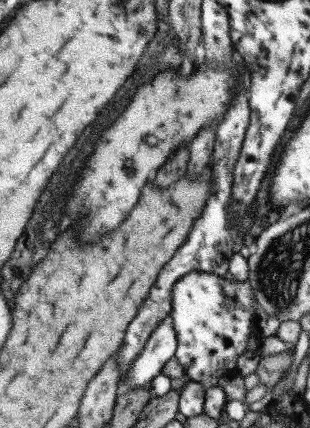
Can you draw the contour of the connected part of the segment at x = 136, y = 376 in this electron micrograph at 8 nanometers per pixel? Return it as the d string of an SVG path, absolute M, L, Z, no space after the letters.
M164 317L148 336L143 350L129 365L125 379L122 379L120 393L129 392L136 388L150 387L150 380L156 377L162 366L173 357L176 349L176 338L171 318Z

